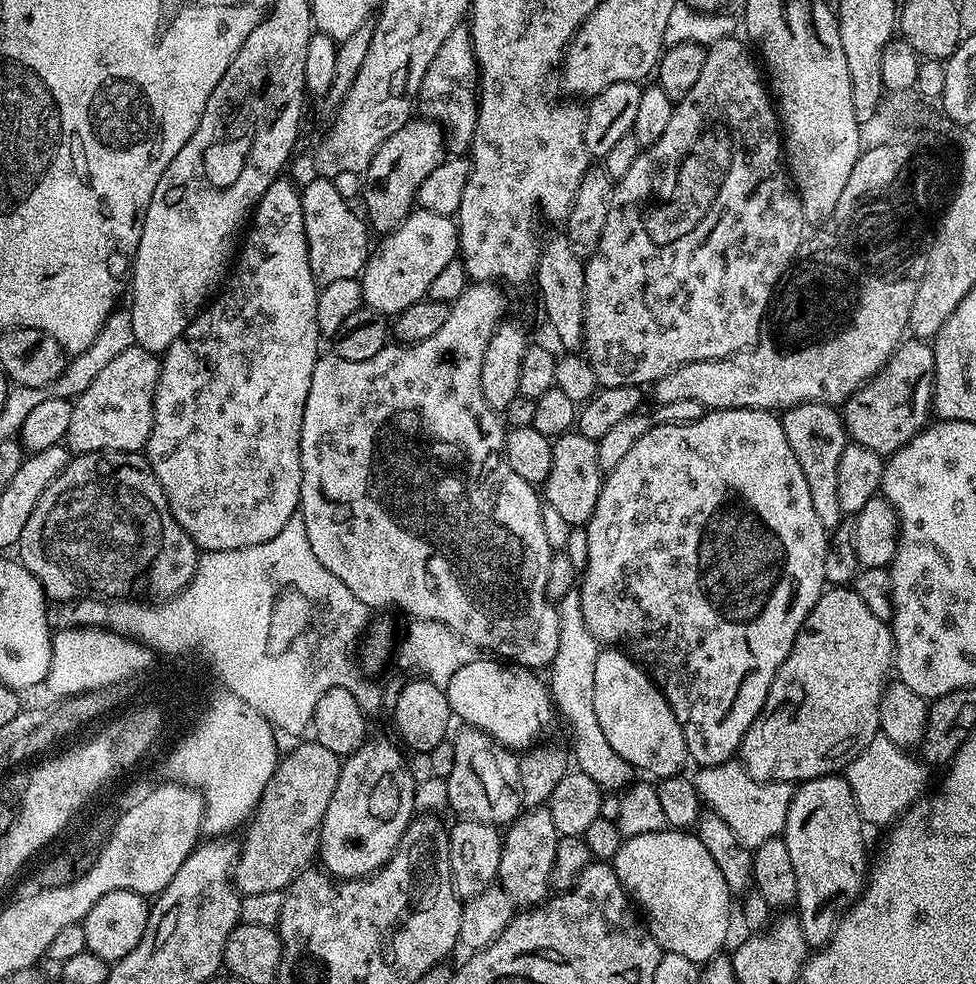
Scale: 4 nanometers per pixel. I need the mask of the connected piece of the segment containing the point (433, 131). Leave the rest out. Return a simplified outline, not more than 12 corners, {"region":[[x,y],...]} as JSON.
{"region":[[413,118],[364,173],[402,202],[443,163],[444,131]]}

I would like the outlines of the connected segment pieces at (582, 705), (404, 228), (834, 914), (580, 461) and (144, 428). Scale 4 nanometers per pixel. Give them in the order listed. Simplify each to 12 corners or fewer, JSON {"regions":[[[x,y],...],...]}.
{"regions":[[[579,591],[559,597],[550,692],[576,731],[575,767],[627,789],[632,764],[594,714],[597,637]],[[417,207],[371,249],[367,307],[395,318],[457,259],[452,216]],[[843,775],[793,791],[800,929],[829,944],[864,895],[866,824]],[[555,437],[542,492],[568,526],[587,525],[602,483],[597,441]],[[133,346],[77,396],[73,453],[139,452],[162,360]]]}

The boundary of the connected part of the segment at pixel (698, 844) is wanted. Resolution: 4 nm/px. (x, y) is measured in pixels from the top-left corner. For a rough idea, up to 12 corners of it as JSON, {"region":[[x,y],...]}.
{"region":[[699,836],[610,863],[664,952],[725,951],[734,897]]}

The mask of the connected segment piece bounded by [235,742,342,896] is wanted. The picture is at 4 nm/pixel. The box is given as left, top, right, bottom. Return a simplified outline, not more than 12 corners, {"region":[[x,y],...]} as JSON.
{"region":[[300,745],[242,839],[245,893],[309,871],[341,757]]}

